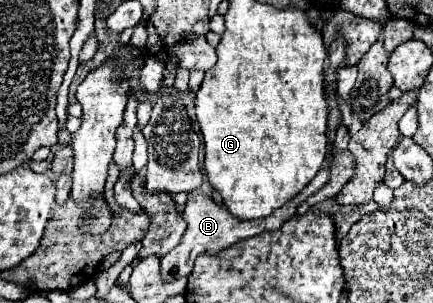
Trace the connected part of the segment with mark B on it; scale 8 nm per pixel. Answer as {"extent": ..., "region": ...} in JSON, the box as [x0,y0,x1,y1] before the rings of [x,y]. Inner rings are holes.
{"extent":[161,152,333,282],"region":[[[329,152],[327,158],[325,158],[325,162],[323,162],[323,166],[321,166],[319,172],[315,174],[315,178],[313,178],[293,200],[289,200],[285,206],[281,206],[279,210],[275,210],[273,214],[269,214],[269,216],[265,216],[265,218],[241,220],[241,218],[235,218],[233,214],[229,214],[229,210],[227,210],[225,206],[217,206],[217,202],[215,202],[211,196],[207,196],[207,194],[193,194],[193,196],[189,196],[189,200],[187,200],[187,204],[185,204],[185,210],[183,210],[183,218],[185,218],[185,222],[187,222],[187,232],[185,232],[185,236],[181,238],[181,242],[179,242],[169,254],[163,256],[163,260],[161,260],[161,276],[163,276],[163,280],[165,280],[165,282],[173,282],[173,280],[177,280],[177,278],[189,276],[191,270],[193,270],[193,262],[195,262],[195,258],[197,258],[201,252],[207,252],[207,250],[215,252],[215,250],[221,250],[223,246],[233,246],[237,240],[251,238],[251,236],[255,236],[255,234],[259,234],[259,232],[279,230],[279,226],[295,214],[297,206],[299,206],[301,202],[305,202],[307,196],[315,194],[319,188],[323,188],[323,186],[329,182],[331,156],[333,156],[333,154]]]}

